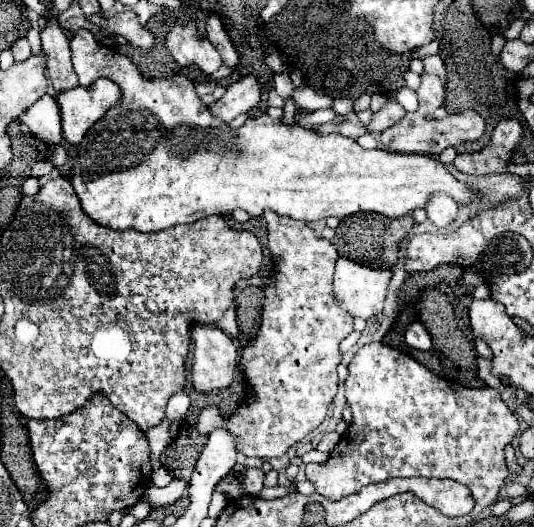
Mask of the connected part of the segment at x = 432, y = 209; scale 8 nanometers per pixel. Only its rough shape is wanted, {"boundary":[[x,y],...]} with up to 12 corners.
{"boundary":[[433,195],[425,209],[437,227],[455,221],[457,203],[447,195]]}

